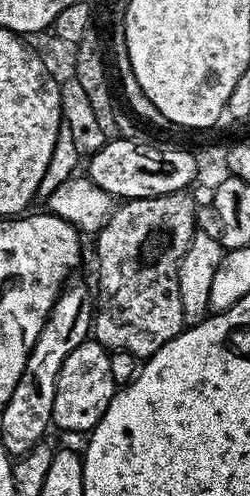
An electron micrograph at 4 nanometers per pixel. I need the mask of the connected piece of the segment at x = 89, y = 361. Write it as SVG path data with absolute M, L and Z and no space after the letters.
M86 340L73 348L61 364L56 378L56 395L53 399L52 423L56 430L68 430L71 434L83 434L95 429L95 425L105 416L111 398L117 389L113 372L109 372L111 354L100 342Z

